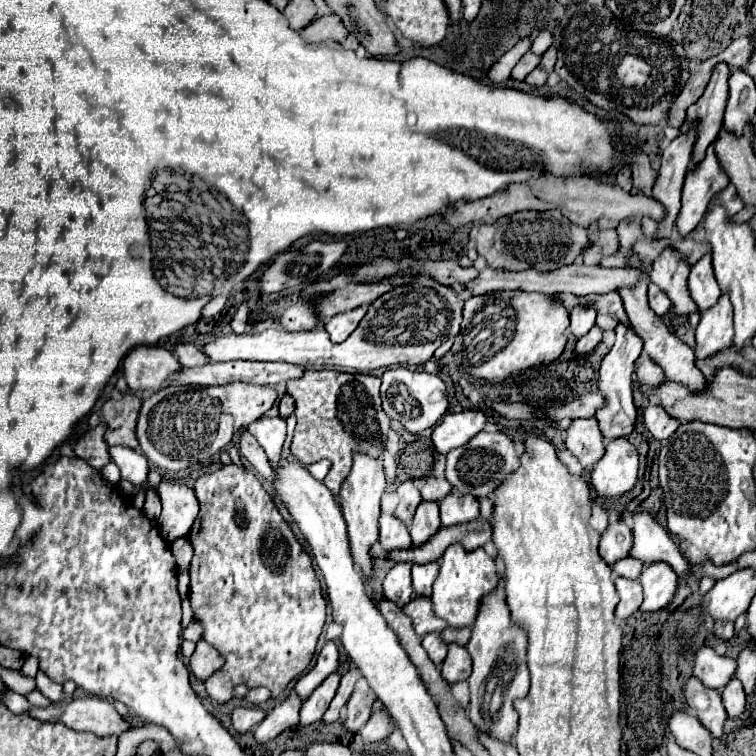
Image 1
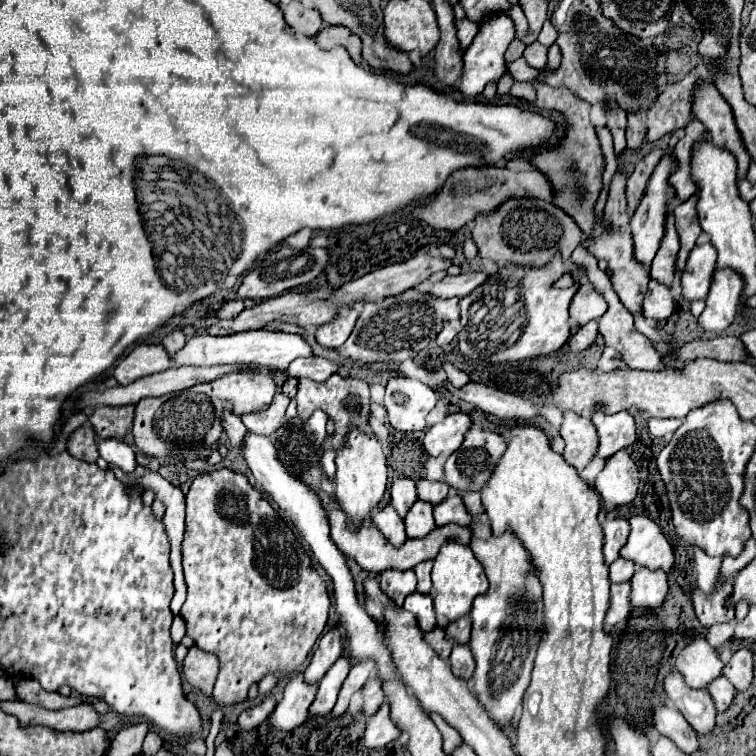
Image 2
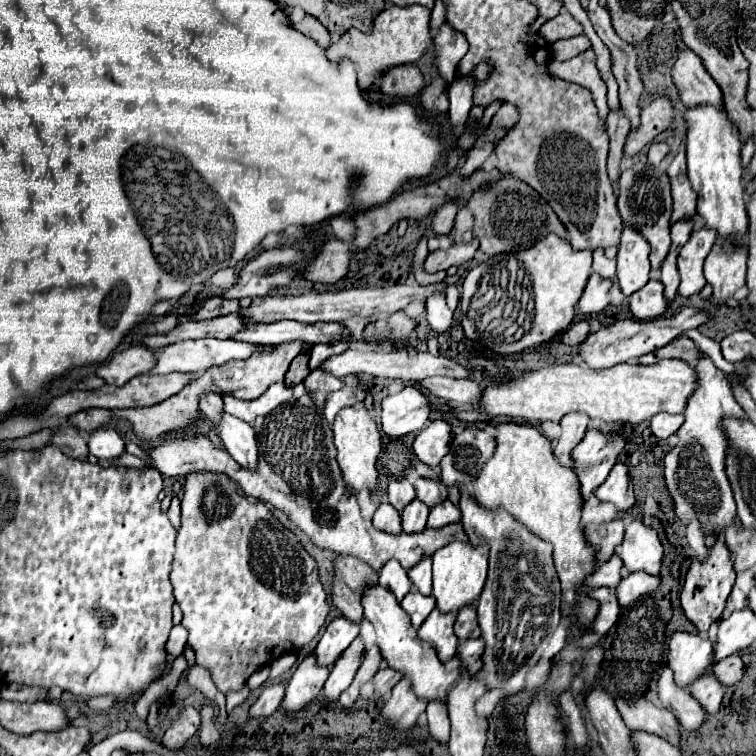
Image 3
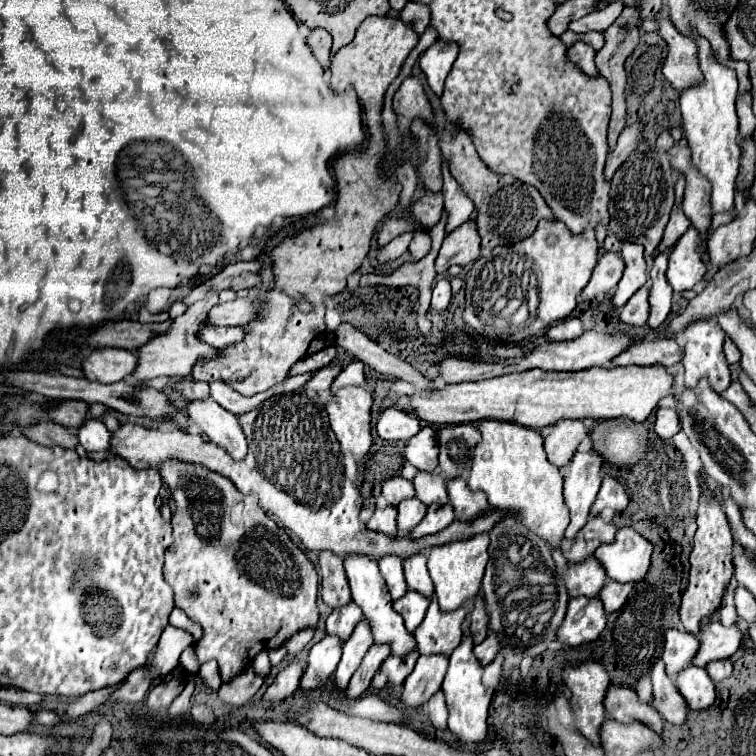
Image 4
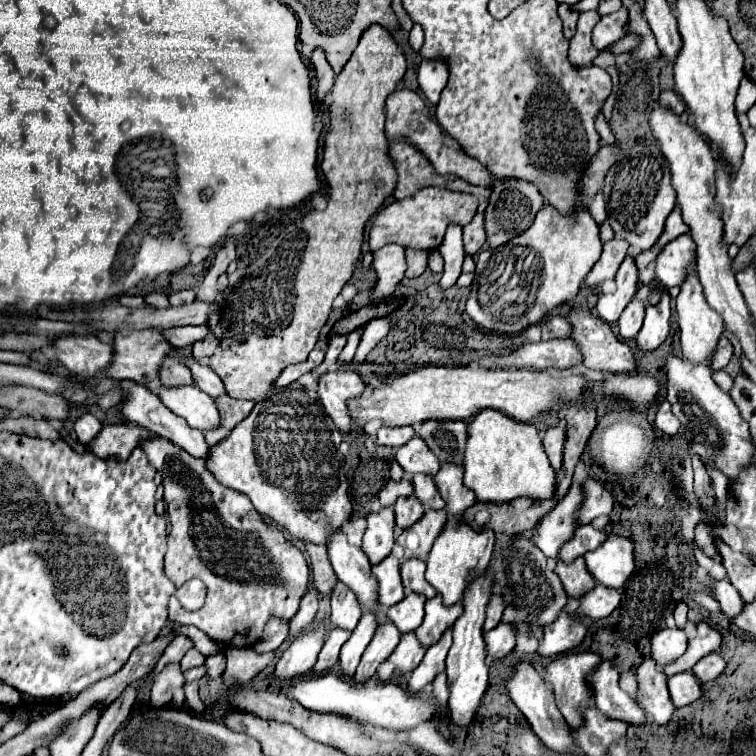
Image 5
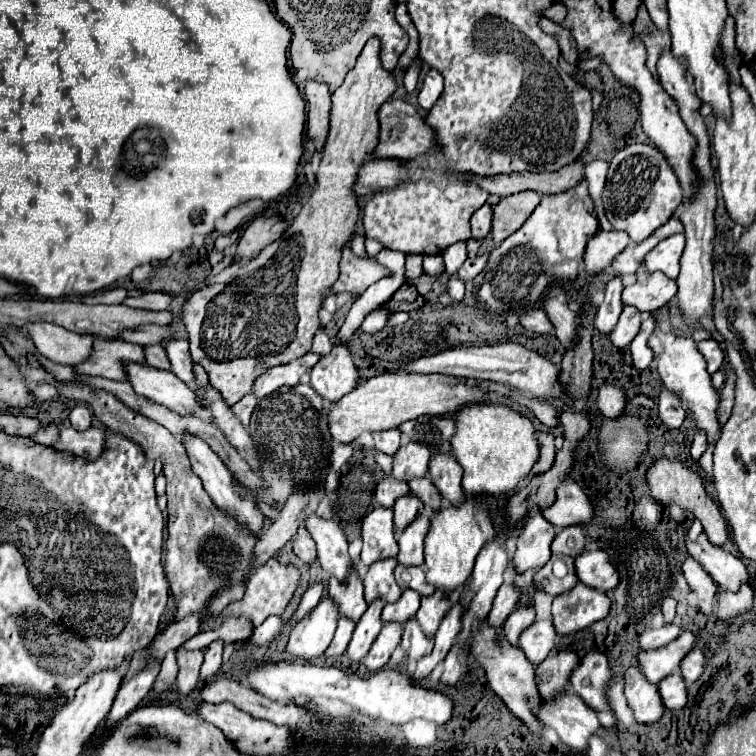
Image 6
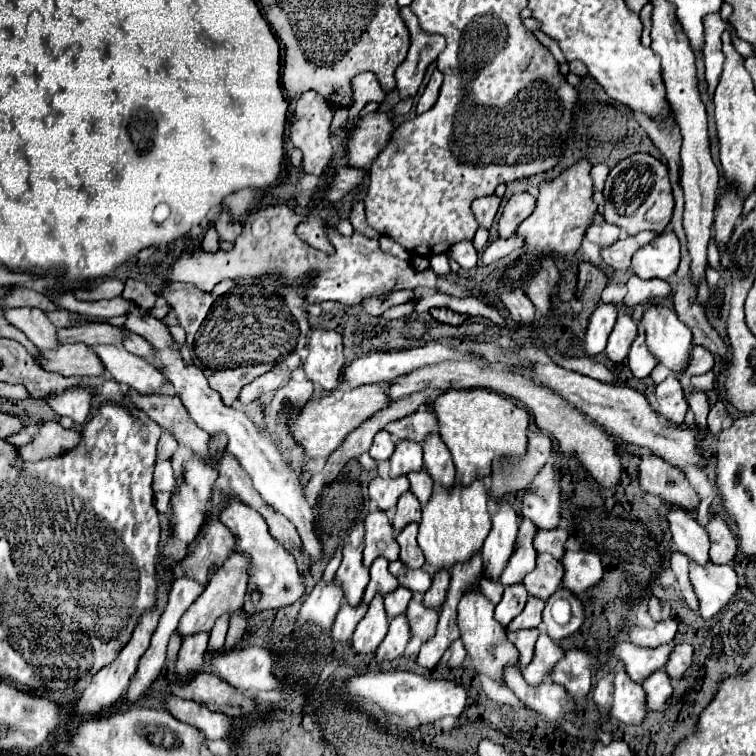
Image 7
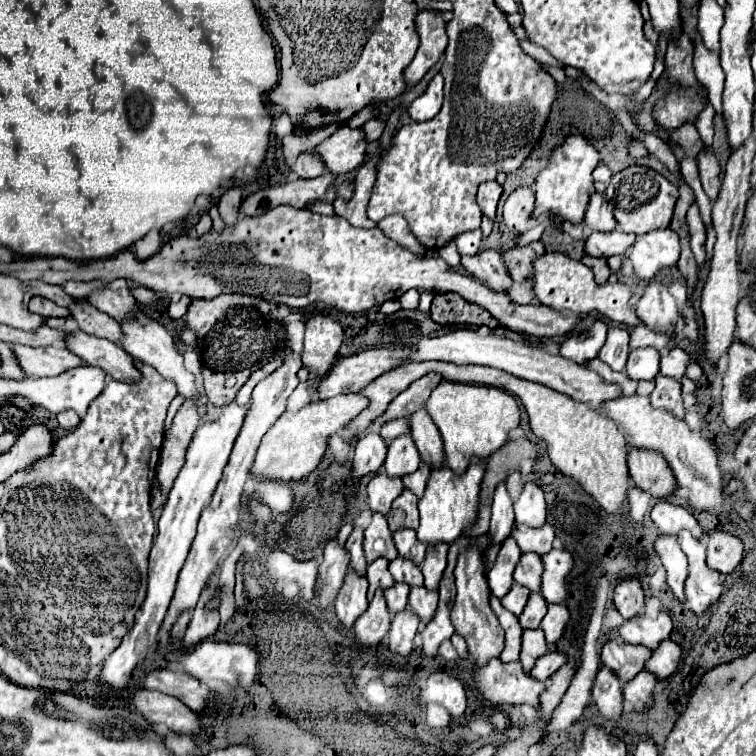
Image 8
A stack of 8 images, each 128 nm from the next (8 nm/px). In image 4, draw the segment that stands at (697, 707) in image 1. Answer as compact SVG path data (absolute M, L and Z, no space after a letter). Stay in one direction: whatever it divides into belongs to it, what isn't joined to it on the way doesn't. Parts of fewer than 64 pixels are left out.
M656 660L652 666L652 686L654 686L654 706L670 724L684 724L688 720L688 704L680 698L676 684L668 678L664 662Z

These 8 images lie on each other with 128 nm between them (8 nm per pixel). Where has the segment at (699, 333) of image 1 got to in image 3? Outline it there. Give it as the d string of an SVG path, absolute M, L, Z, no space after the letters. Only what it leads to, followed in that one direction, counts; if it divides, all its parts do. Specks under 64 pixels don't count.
M718 240L704 262L704 276L712 286L714 302L728 302L734 298L734 292L746 284L746 260L748 246L738 250L724 252L722 242Z

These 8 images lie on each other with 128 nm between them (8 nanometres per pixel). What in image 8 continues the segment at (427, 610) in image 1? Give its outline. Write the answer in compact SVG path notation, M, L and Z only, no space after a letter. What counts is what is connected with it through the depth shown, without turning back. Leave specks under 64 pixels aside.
M394 584L392 588L386 588L384 590L384 596L386 596L386 604L388 604L390 614L402 612L406 608L408 594L410 594L410 586L406 586L406 584Z

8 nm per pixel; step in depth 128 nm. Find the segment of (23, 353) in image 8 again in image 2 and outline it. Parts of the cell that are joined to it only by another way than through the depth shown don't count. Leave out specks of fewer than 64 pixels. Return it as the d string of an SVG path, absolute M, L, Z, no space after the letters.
M246 330L244 334L211 336L202 334L189 339L186 345L176 353L176 366L214 366L214 364L254 364L254 366L270 366L276 370L284 370L298 356L314 356L312 346L302 334L274 332L274 330Z

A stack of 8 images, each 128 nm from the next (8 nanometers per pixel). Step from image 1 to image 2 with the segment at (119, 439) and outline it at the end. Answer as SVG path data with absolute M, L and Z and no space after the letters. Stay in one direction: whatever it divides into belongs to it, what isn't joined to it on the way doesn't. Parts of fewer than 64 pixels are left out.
M98 406L90 422L100 440L108 438L124 438L132 426L136 406Z

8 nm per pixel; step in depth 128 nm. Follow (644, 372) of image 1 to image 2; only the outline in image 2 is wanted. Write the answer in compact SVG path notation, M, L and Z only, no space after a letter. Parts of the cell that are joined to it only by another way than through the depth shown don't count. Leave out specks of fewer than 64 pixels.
M598 272L598 286L596 290L600 290L600 294L604 294L604 300L608 302L608 310L606 314L600 318L600 334L604 336L604 342L610 344L616 354L622 356L624 364L628 368L636 368L636 370L650 370L650 372L656 372L656 370L664 370L666 366L662 364L660 360L660 354L652 348L652 342L648 338L644 338L636 328L634 328L634 318L632 314L624 308L624 304L618 300L616 292L612 290L612 284L610 284L610 278L606 272Z

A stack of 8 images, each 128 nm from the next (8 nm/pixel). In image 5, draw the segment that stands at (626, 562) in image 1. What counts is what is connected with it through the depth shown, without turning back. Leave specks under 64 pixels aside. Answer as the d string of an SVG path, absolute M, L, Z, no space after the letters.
M576 558L572 564L558 562L554 572L558 572L568 596L580 598L588 590L592 590L592 586L596 586L596 580L588 574L588 568L584 566L584 558Z

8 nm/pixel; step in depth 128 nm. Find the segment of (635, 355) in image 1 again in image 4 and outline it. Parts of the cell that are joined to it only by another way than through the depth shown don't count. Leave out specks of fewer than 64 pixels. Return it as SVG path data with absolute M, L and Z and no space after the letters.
M594 450L576 452L568 462L568 474L564 478L564 498L566 506L570 508L570 526L566 530L566 538L574 538L578 530L586 524L590 506L600 490L600 466L604 458Z

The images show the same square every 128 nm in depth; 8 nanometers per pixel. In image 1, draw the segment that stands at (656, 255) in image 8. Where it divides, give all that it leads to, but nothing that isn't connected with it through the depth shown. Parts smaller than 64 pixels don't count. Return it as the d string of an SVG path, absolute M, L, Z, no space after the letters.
M710 254L700 258L692 266L692 272L690 272L690 278L688 278L688 290L690 290L692 300L698 304L700 310L708 310L718 302L720 288L718 288L718 282L714 278Z

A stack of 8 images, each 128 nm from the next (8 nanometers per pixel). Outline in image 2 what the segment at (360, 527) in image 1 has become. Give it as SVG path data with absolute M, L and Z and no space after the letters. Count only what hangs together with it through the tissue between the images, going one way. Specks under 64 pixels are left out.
M356 428L350 430L346 444L336 452L336 468L336 504L340 510L344 510L344 514L348 514L352 526L358 526L364 522L364 518L372 516L372 510L382 500L388 484L386 456L378 438Z

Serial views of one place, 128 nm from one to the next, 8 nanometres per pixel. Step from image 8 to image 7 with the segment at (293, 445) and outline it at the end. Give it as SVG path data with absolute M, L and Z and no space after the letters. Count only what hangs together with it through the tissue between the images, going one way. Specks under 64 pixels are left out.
M390 382L358 386L354 390L330 392L318 402L310 400L302 408L298 420L294 424L290 424L290 432L294 434L296 442L304 446L306 458L328 458L346 440L346 436L350 432L354 432L360 424L370 420L380 410L388 408L392 404L392 400L386 394L386 386L390 386Z

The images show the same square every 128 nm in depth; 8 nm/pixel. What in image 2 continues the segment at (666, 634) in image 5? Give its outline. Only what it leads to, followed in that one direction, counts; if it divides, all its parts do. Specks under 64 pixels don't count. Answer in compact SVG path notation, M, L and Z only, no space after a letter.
M696 638L680 652L676 660L676 670L684 674L690 688L706 688L708 682L722 676L722 668L724 662L718 658L718 652L706 642L706 638Z

